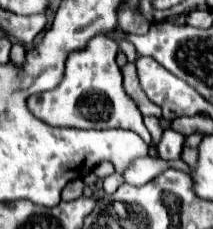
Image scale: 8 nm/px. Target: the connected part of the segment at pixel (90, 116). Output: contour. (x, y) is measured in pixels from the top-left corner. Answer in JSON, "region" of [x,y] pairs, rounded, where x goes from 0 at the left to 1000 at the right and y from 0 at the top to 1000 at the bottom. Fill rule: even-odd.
{"region":[[[451,153],[376,223],[338,223],[310,266],[310,319],[291,362],[225,397],[169,406],[131,432],[131,476],[244,555],[376,555],[376,563],[507,563],[563,555],[648,581],[704,624],[704,581],[667,528],[667,493],[638,450],[592,415],[573,380],[573,319],[545,284],[554,188],[526,162]]]}

